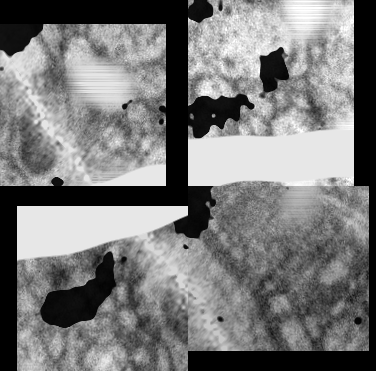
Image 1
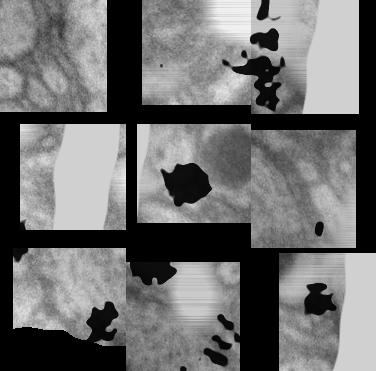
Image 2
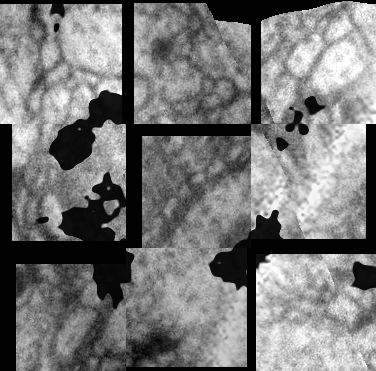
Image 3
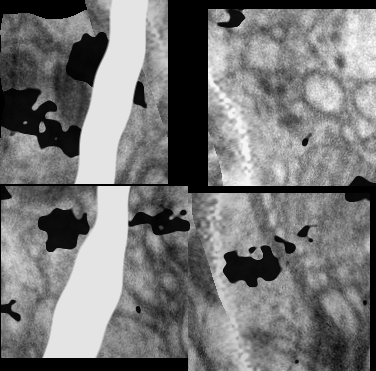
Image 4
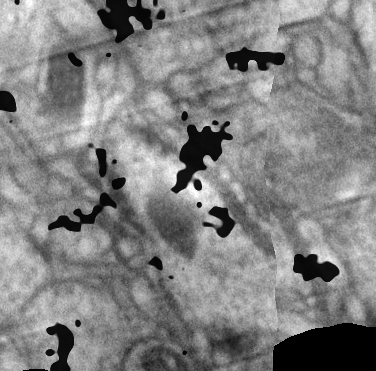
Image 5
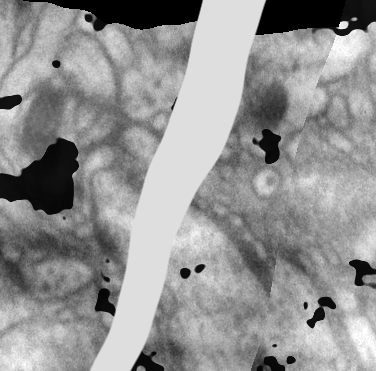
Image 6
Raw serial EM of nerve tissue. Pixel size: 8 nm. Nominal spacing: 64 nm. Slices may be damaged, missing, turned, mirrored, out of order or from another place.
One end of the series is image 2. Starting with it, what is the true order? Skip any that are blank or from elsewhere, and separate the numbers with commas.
2, 6, 3, 5, 1, 4

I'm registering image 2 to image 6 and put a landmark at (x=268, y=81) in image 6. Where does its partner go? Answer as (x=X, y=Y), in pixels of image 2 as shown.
(x=226, y=128)

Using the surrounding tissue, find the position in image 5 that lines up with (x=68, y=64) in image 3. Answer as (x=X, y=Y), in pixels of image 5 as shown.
(x=321, y=14)

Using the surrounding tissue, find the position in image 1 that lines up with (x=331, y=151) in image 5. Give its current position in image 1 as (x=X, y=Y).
(x=306, y=230)

